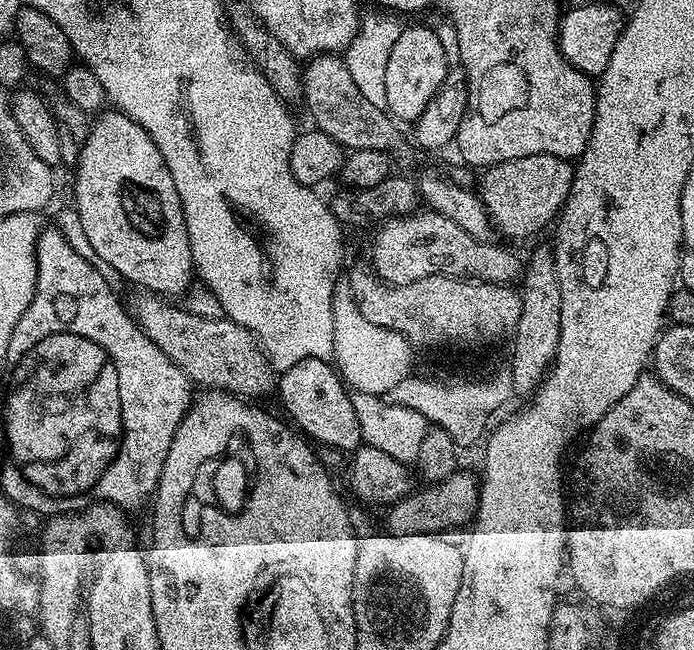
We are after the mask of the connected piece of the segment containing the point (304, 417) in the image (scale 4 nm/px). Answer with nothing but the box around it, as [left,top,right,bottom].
[279,358,361,454]

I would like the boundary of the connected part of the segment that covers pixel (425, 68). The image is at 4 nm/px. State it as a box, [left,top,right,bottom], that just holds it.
[385,26,450,124]

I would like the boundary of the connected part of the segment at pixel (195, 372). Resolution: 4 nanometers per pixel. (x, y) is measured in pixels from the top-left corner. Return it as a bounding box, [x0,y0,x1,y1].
[127,292,276,400]

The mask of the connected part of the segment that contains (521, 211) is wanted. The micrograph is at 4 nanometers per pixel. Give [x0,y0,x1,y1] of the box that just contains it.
[478,154,573,240]

